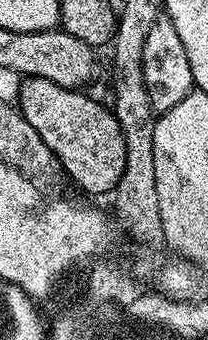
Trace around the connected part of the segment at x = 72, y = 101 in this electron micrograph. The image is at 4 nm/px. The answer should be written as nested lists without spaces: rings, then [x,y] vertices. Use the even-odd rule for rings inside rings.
[[[42,77],[25,78],[20,84],[18,110],[49,146],[59,166],[88,195],[112,193],[122,177],[126,145],[111,106],[91,99],[80,89],[72,90]]]

